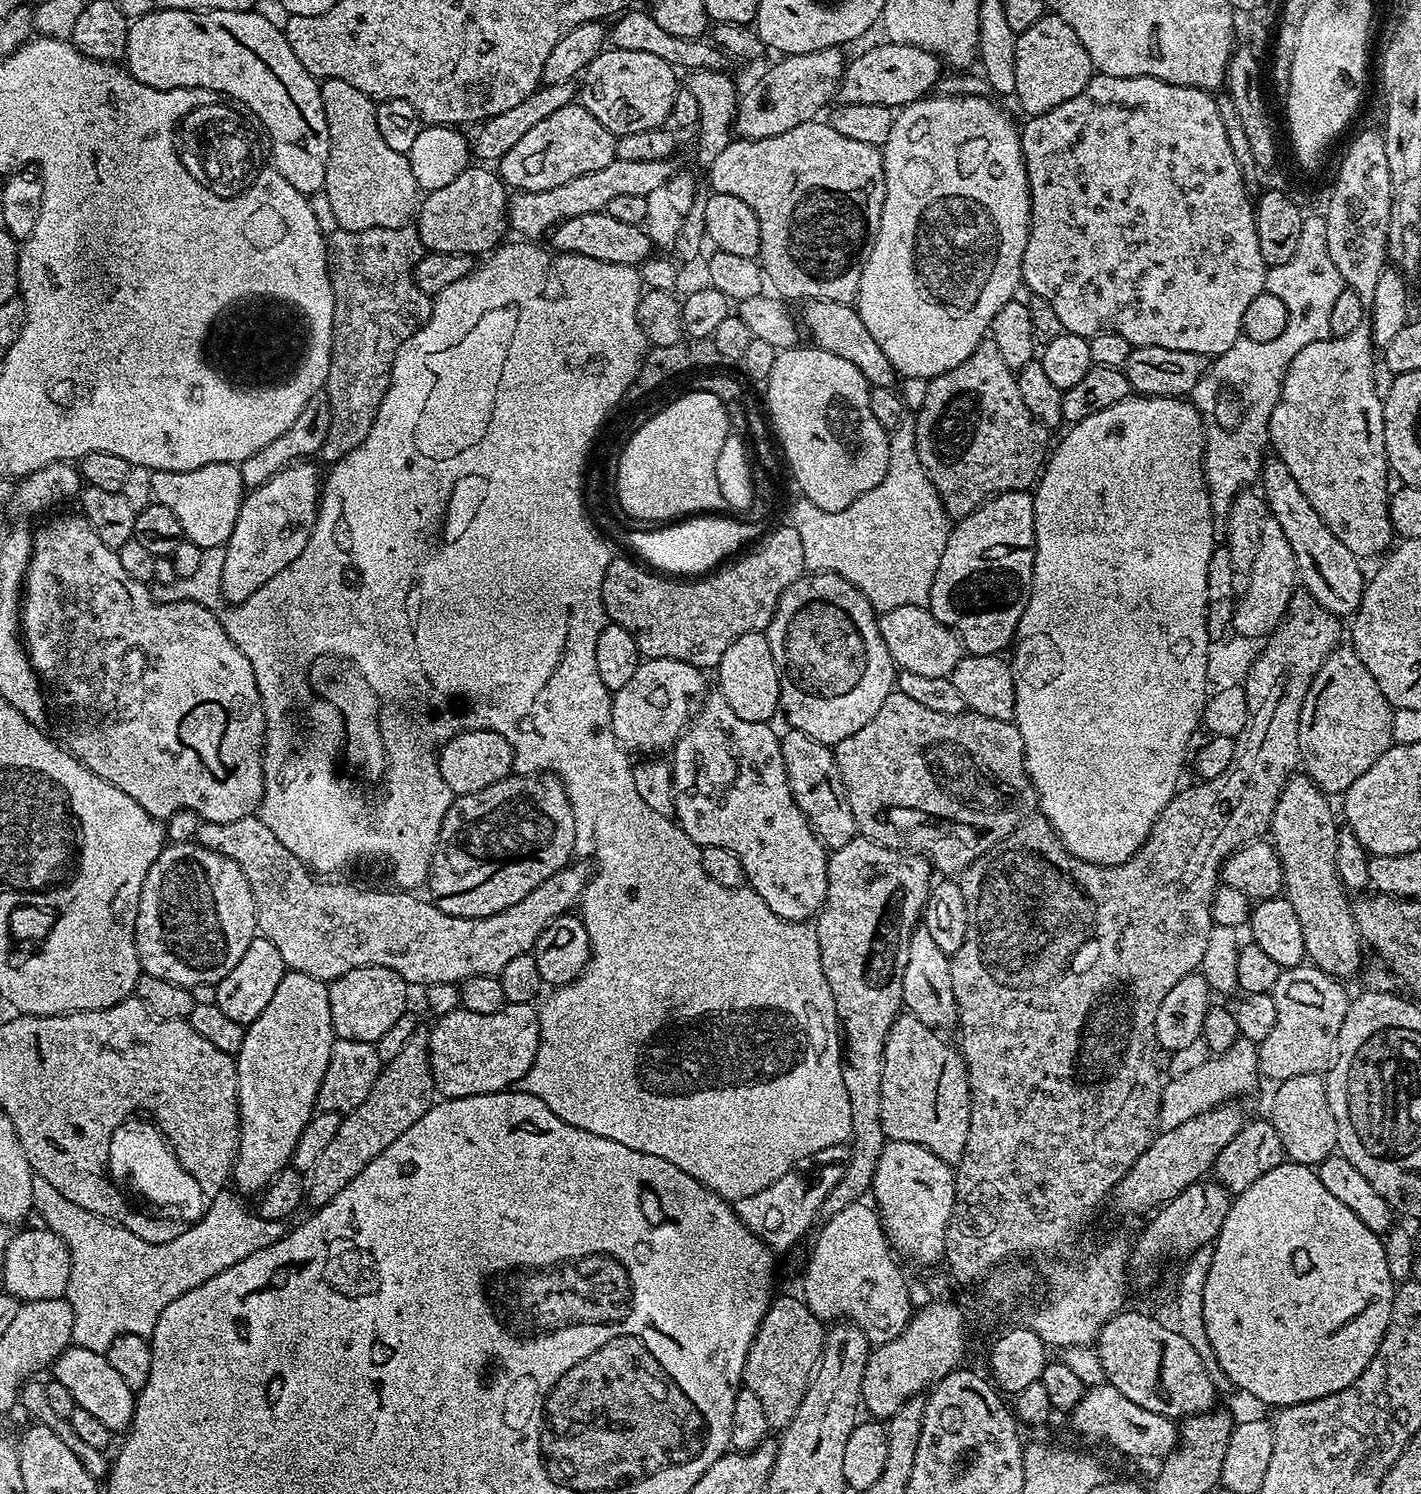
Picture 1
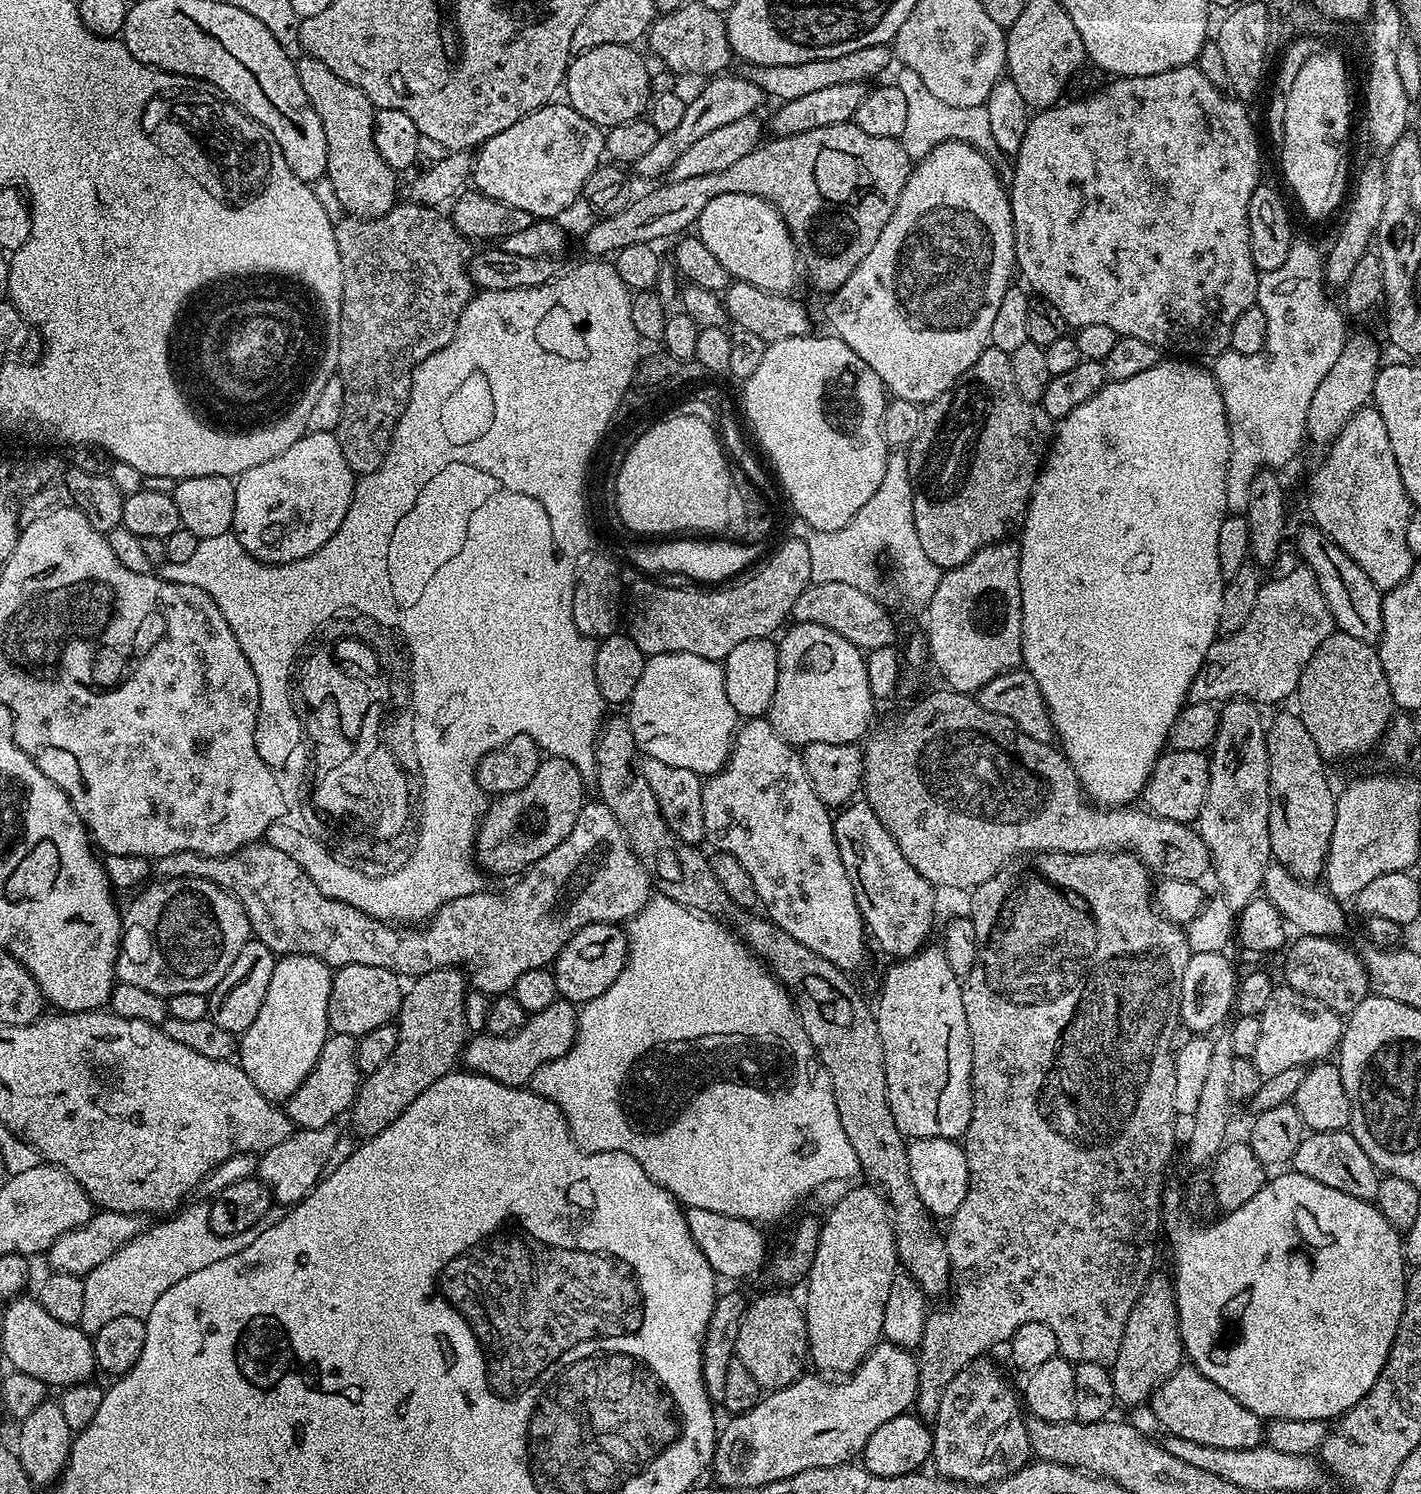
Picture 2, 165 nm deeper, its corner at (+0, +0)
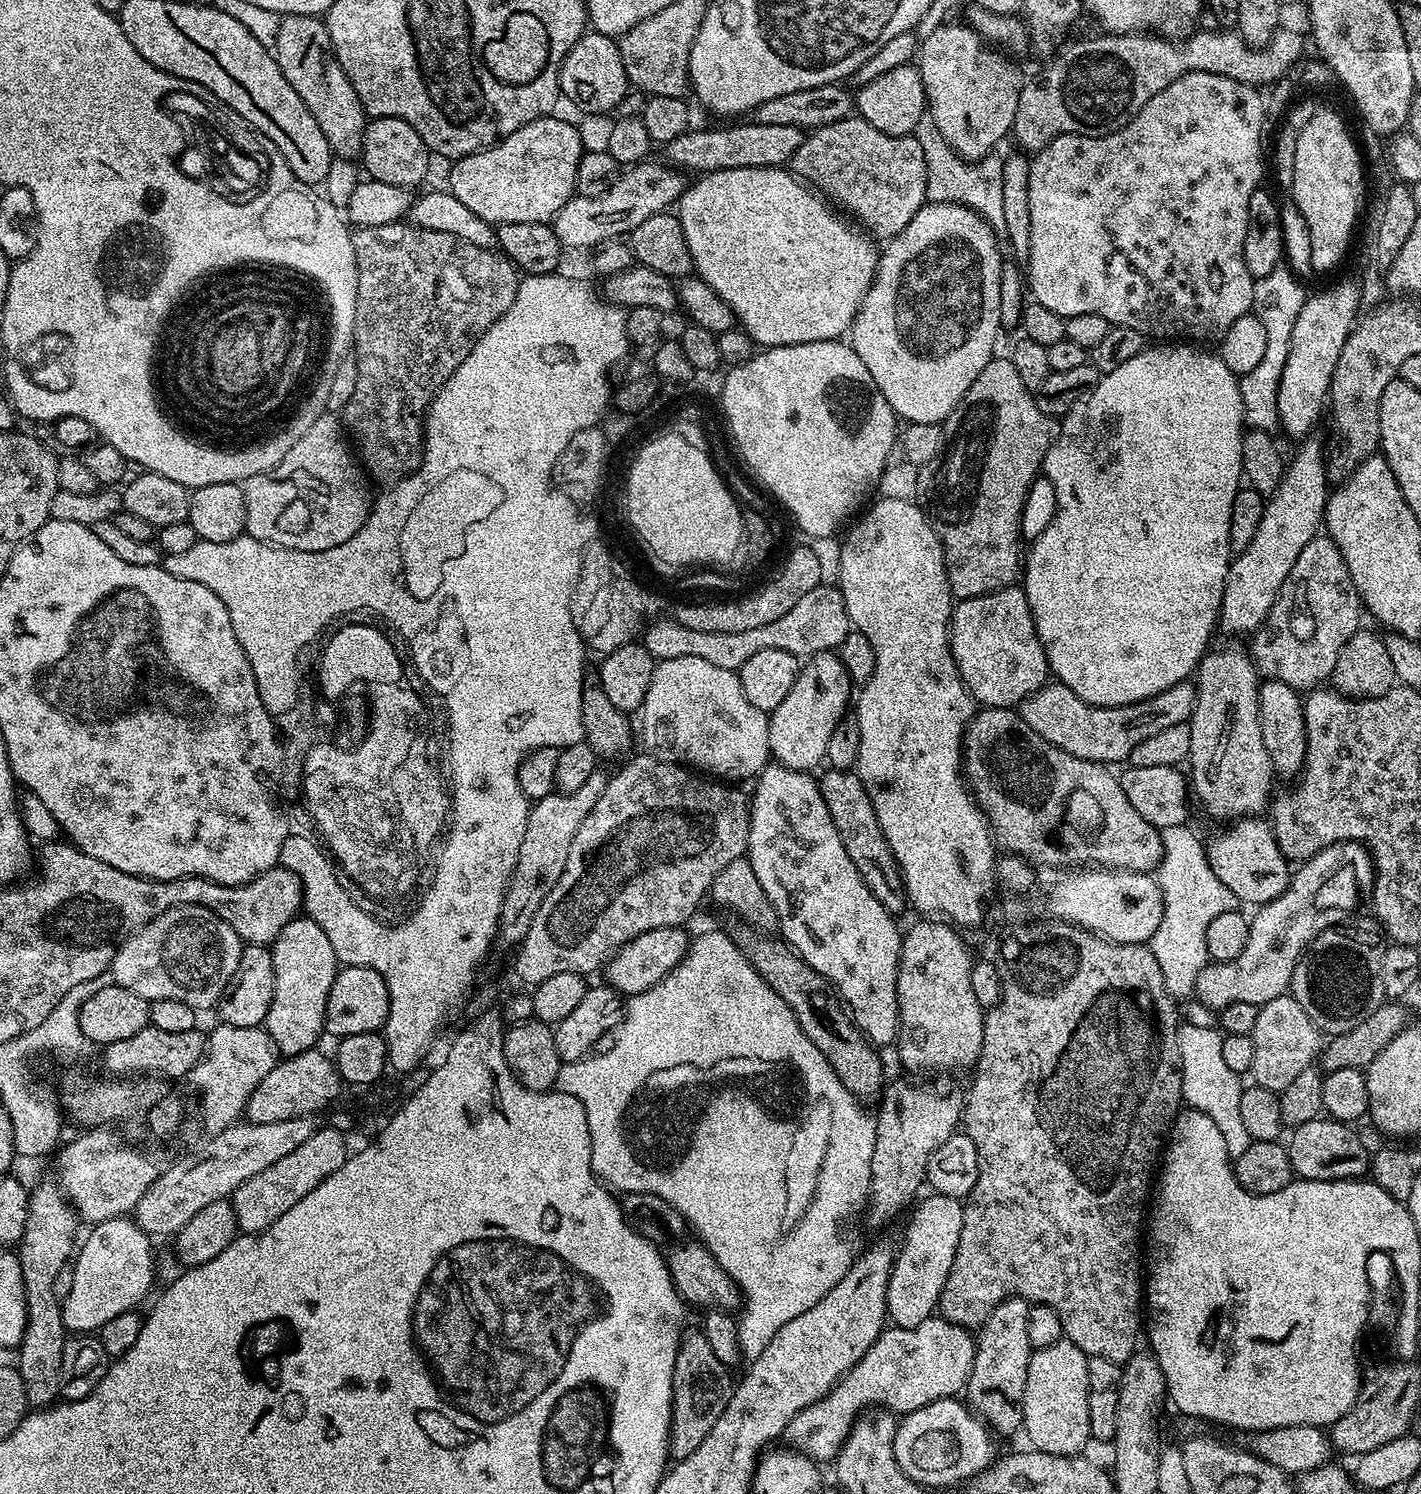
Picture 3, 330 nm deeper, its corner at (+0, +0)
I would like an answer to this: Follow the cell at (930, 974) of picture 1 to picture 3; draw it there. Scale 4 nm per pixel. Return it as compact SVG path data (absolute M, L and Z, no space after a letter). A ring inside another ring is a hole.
M834 768L825 773L825 776L821 775L818 780L820 793L826 802L826 810L830 810L830 818L838 830L838 838L842 838L842 846L846 846L846 854L850 854L850 862L854 862L854 866L858 866L866 886L870 886L870 892L874 894L874 898L878 898L878 902L882 902L882 906L886 906L888 912L899 913L899 908L905 907L906 904L904 881L900 878L900 867L896 864L894 854L882 834L882 826L878 826L878 818L874 814L870 794L866 794L864 783L860 781L859 772L847 768Z

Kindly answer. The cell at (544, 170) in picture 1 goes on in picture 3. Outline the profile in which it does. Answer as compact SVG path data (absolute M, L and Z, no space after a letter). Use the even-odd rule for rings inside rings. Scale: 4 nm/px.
M549 114L514 130L514 134L490 148L459 157L453 163L456 165L448 176L447 187L462 206L467 206L487 224L547 224L576 192L578 162L585 151L579 130L570 121Z

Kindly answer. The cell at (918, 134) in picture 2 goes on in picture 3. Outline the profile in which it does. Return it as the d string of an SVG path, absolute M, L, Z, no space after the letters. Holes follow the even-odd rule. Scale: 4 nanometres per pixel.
M924 117L915 133L926 161L927 196L931 203L958 203L974 209L992 228L999 239L1007 239L1006 221L1003 214L1003 189L1001 168L992 158L983 159L974 165L965 164L935 128L931 117Z

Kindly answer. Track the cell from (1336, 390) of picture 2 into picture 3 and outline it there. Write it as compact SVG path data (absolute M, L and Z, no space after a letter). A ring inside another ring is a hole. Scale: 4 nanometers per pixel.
M1308 438L1287 461L1284 476L1276 491L1265 503L1262 522L1246 550L1235 553L1228 565L1228 577L1224 583L1224 597L1220 603L1218 624L1228 632L1255 633L1274 606L1276 596L1282 590L1282 582L1294 570L1298 554L1302 554L1306 542L1321 531L1324 523L1324 507L1330 495L1328 465L1325 445Z

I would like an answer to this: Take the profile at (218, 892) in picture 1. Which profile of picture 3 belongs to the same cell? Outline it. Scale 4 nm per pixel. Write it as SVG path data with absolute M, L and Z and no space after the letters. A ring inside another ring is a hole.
M174 906L168 908L158 918L154 918L146 926L136 929L136 933L121 944L112 960L116 964L116 976L120 977L123 988L134 990L142 998L154 1001L158 998L178 998L178 1002L186 1002L190 1007L203 1010L219 1005L220 995L226 990L226 982L230 982L230 974L238 970L238 958L242 941L234 930L214 910L206 910L206 906Z

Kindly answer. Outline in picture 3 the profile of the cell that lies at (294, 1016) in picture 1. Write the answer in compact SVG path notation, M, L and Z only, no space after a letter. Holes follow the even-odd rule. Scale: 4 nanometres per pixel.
M301 914L277 934L270 945L274 958L274 998L263 1027L270 1034L281 1057L297 1056L317 1047L325 1035L326 998L338 971L338 961L330 938L316 920Z

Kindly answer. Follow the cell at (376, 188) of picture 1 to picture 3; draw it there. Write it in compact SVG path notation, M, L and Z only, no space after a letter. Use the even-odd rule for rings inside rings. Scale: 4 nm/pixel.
M286 16L281 22L274 55L286 82L294 86L294 94L302 98L306 110L314 114L314 122L318 122L318 130L326 134L326 142L332 147L333 153L340 158L356 158L361 155L364 147L364 125L366 113L354 86L350 86L350 78L342 70L338 58L332 53L330 34L326 30L323 19L318 16Z

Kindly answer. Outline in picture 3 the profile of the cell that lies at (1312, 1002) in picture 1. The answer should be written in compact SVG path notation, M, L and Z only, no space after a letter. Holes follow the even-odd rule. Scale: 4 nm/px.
M1290 994L1274 998L1270 1002L1259 1005L1258 1022L1254 1022L1252 1041L1254 1042L1254 1062L1250 1073L1251 1079L1263 1088L1279 1093L1302 1070L1313 1067L1322 1048L1322 1033L1316 1023L1298 1006L1298 1002Z

